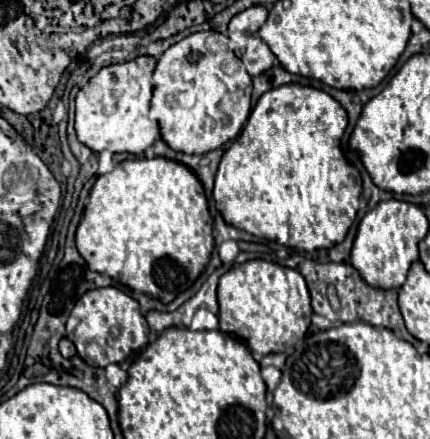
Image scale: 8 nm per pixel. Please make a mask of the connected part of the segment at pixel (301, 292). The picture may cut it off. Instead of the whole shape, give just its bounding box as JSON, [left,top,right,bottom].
[219,260,311,354]

